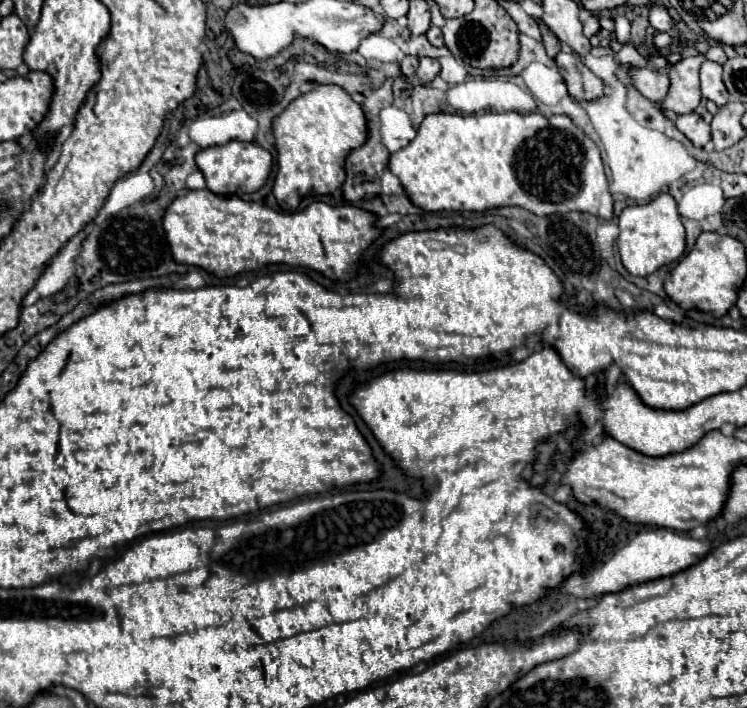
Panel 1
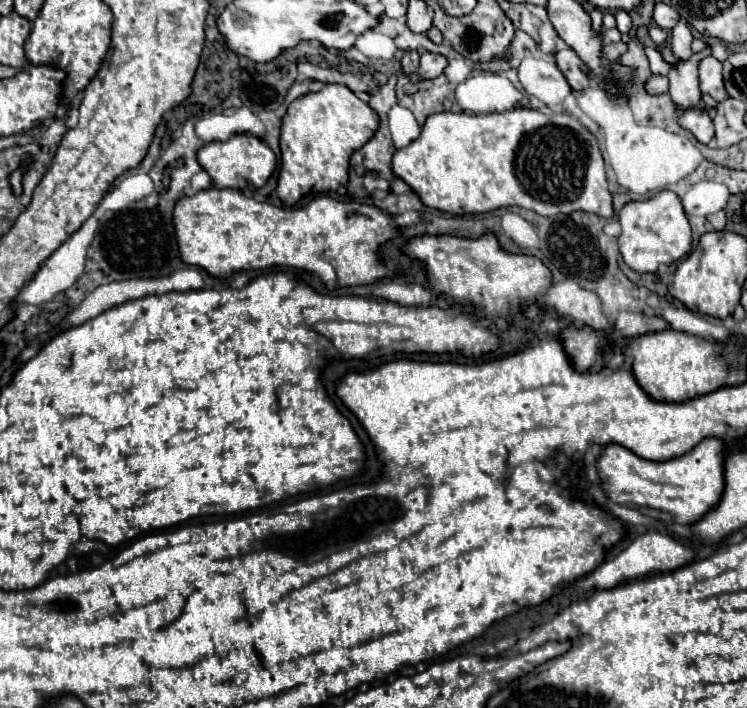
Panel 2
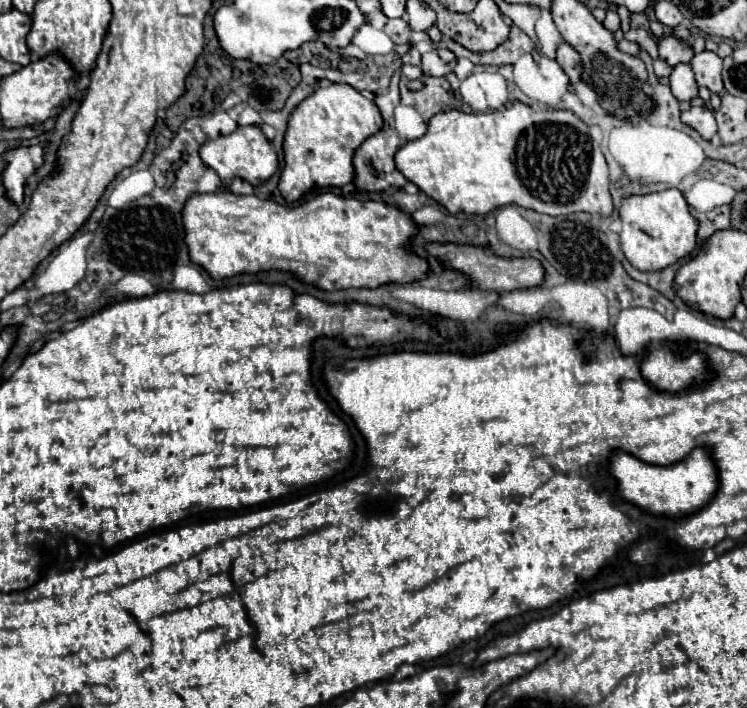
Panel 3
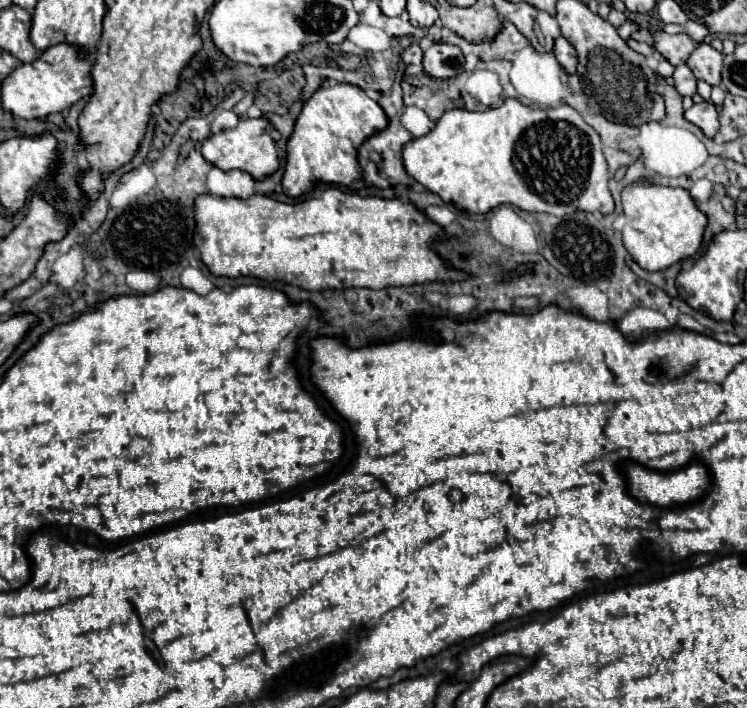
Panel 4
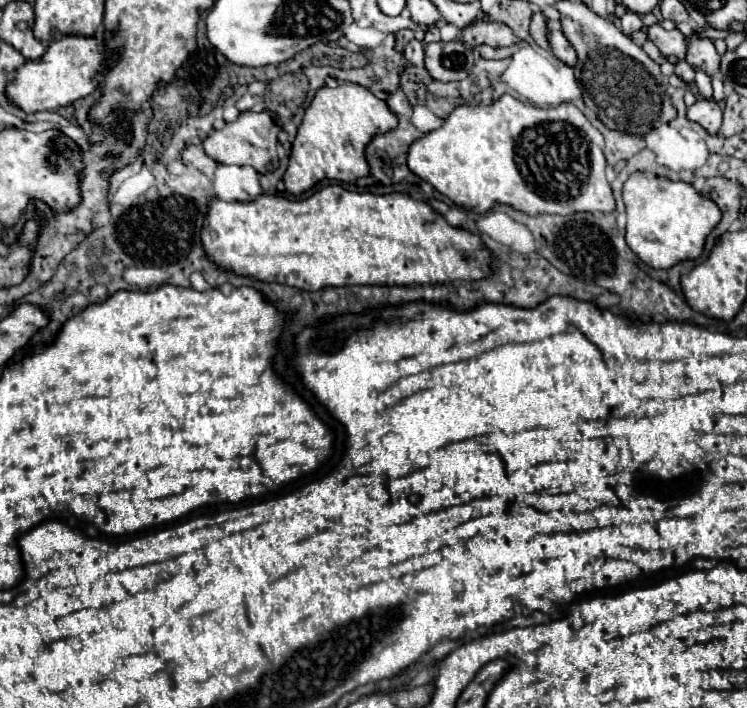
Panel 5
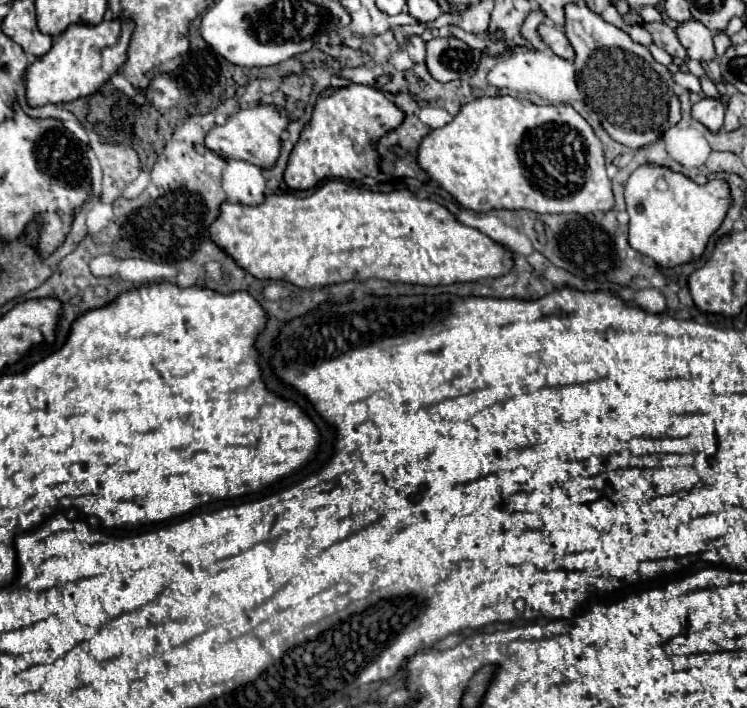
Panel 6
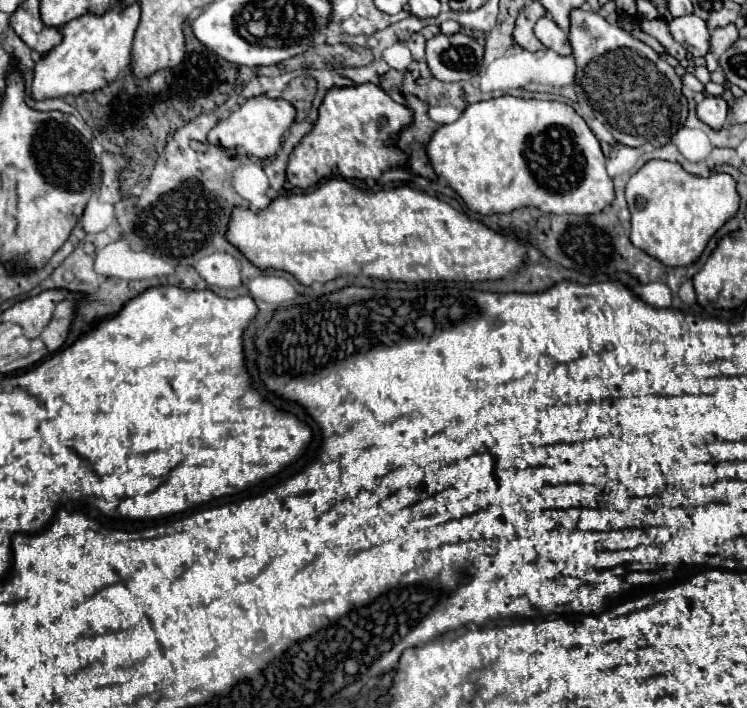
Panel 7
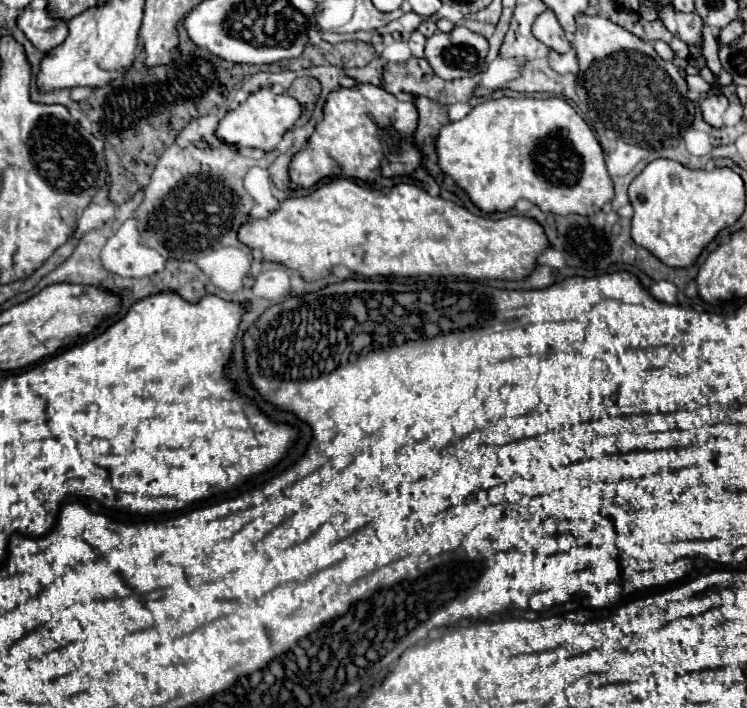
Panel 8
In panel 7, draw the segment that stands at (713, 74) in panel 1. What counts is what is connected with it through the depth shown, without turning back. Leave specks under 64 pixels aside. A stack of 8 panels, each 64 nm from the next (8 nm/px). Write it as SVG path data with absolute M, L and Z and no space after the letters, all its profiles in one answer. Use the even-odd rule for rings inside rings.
M696 14L672 18L668 22L668 30L688 52L692 52L692 56L704 56L710 48L708 28Z

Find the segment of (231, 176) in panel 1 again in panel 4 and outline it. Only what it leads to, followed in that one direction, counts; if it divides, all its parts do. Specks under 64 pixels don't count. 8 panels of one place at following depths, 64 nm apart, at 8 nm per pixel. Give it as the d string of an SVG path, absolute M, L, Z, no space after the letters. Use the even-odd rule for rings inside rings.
M264 116L262 118L240 118L236 128L220 130L218 134L208 136L202 144L202 154L208 162L212 162L218 168L246 170L252 174L254 180L262 180L270 174L274 174L280 166L278 154L276 154L276 144L270 136L270 122Z

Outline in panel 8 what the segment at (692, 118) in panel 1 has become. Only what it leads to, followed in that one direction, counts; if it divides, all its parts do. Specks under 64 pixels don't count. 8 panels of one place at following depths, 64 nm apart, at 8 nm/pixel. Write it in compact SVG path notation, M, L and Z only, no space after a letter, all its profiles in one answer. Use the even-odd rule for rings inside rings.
M714 92L708 94L708 96L704 98L704 102L700 104L700 108L702 108L704 120L706 120L710 126L716 126L716 128L724 126L722 114L724 114L724 110L728 108L728 98L726 98L724 94L714 94Z

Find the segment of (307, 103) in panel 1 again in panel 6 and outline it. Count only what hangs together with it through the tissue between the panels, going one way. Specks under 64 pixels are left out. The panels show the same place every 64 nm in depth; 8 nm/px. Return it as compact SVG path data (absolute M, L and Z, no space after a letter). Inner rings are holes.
M350 84L346 88L326 88L316 106L310 124L302 130L300 140L290 152L288 168L284 172L284 180L292 190L310 190L314 184L318 184L324 178L334 178L340 180L359 181L364 176L376 178L380 174L380 154L376 152L376 142L382 138L386 132L396 130L404 120L404 112L388 100L380 90L364 84Z

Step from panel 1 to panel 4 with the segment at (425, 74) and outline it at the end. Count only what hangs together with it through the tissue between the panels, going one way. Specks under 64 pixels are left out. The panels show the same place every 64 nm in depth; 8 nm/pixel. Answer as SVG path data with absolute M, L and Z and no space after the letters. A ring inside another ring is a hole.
M436 42L424 52L424 70L432 78L450 80L464 72L464 54L458 46Z

